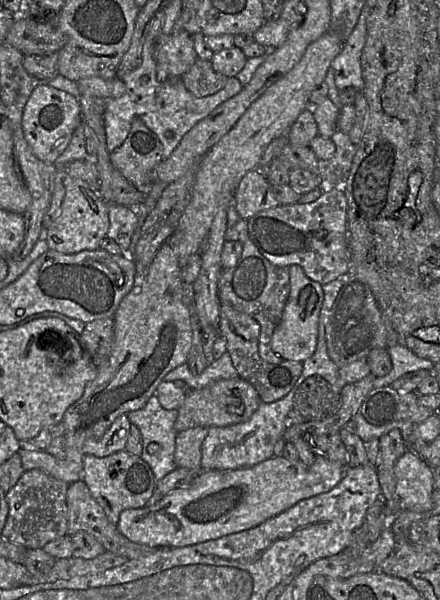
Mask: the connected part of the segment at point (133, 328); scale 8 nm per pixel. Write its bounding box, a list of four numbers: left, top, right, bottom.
[18,30,345,485]

